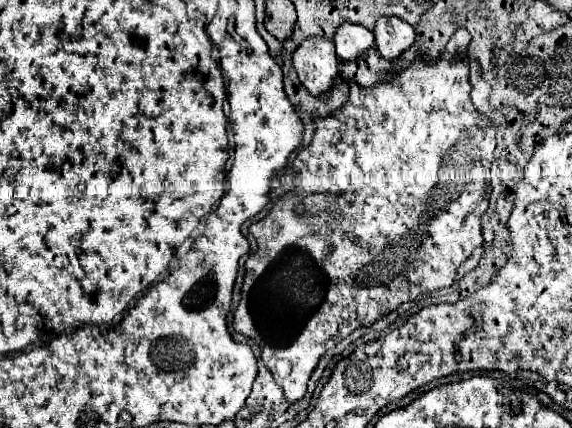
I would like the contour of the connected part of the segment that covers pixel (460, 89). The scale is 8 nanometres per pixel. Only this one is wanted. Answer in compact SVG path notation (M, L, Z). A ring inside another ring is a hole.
M458 29L446 45L446 53L444 53L446 59L440 59L434 65L424 65L422 61L416 61L404 73L392 75L388 81L382 81L380 85L376 85L372 89L362 89L352 81L350 99L344 105L344 109L332 117L316 119L316 133L314 133L312 143L308 147L304 147L298 153L298 157L294 159L294 163L292 163L292 167L296 171L294 191L280 197L276 201L276 205L270 209L270 213L249 228L258 243L258 249L246 261L246 277L244 277L244 285L242 285L242 299L236 307L236 321L234 321L236 325L234 327L238 333L254 339L260 345L264 365L270 369L276 383L284 389L284 395L290 403L296 403L298 399L304 397L306 383L308 383L314 367L318 365L318 359L328 349L332 349L340 339L348 337L354 329L358 329L358 325L370 327L376 319L388 315L400 303L414 301L416 295L430 293L430 291L436 291L442 287L450 287L460 263L476 247L482 245L480 217L488 209L490 159L492 159L492 153L496 147L496 139L494 139L494 129L490 127L490 121L472 107L470 97L468 97L472 87L466 79L468 63L466 63L466 57L462 57L468 43L470 43L470 33L466 29ZM448 161L454 161L454 167L448 167Z

